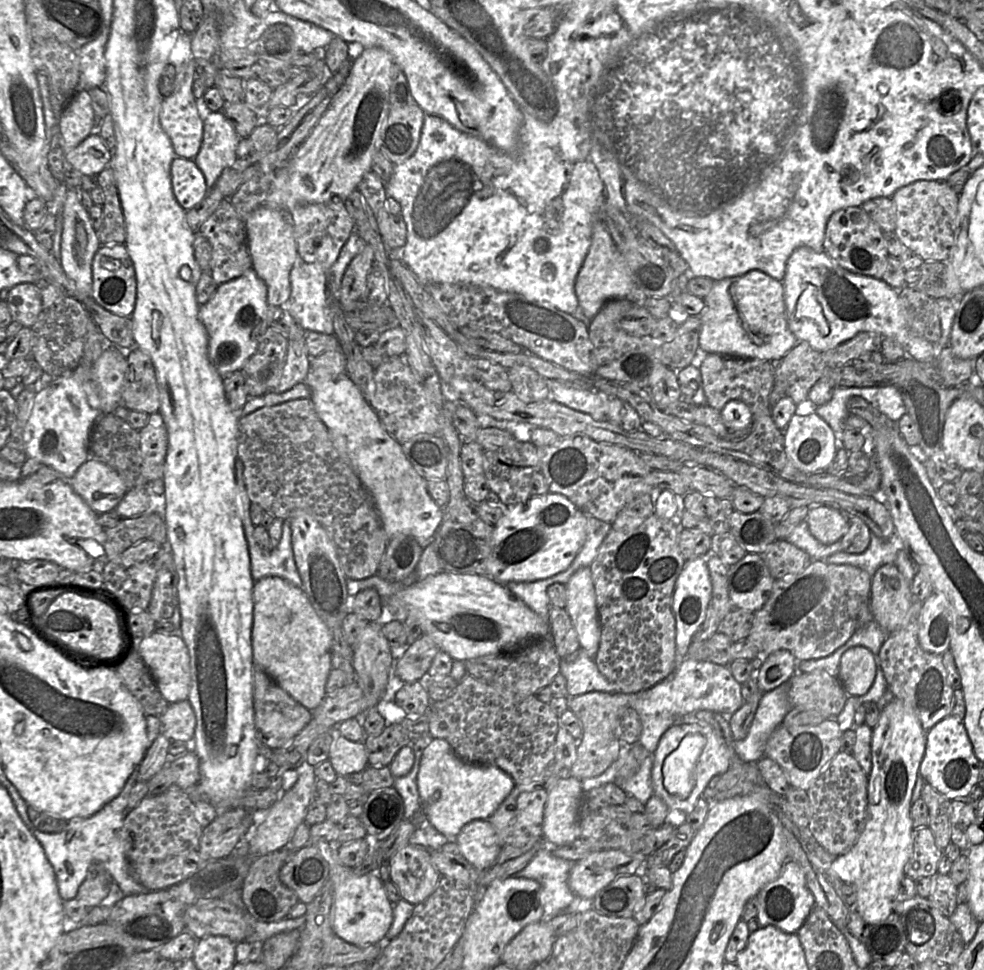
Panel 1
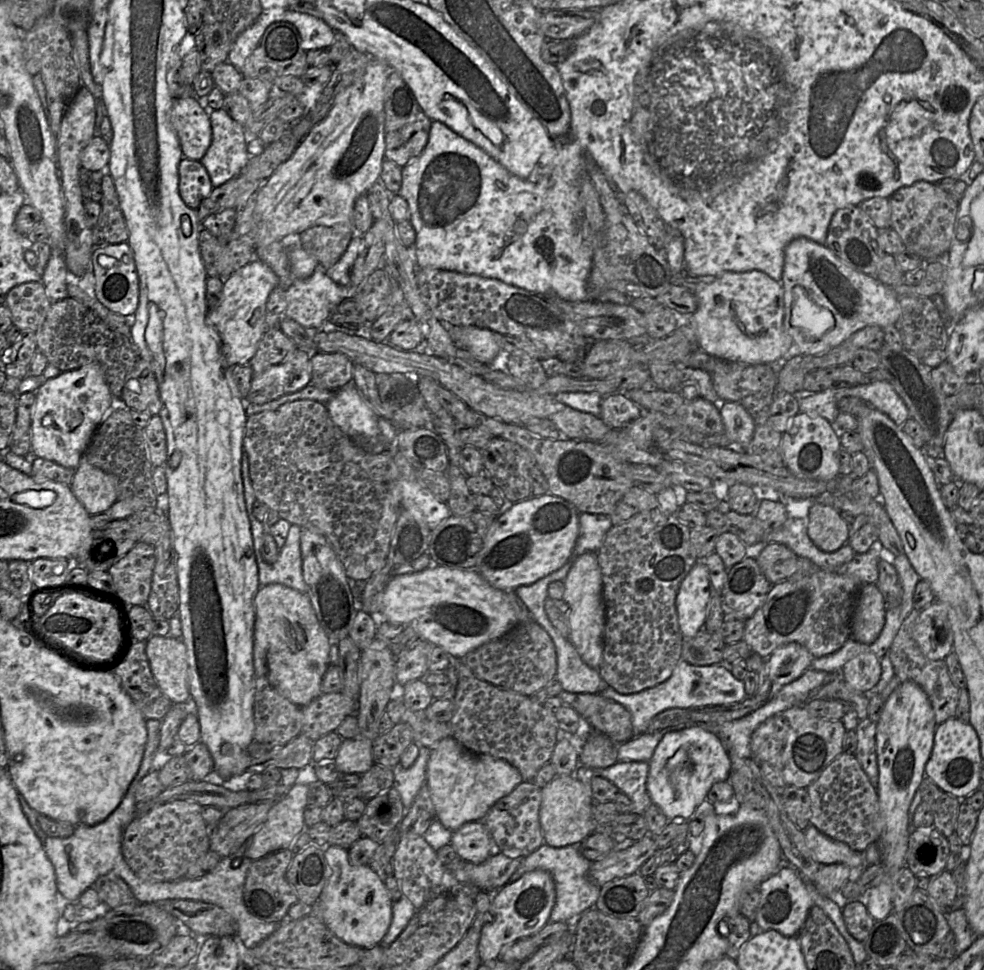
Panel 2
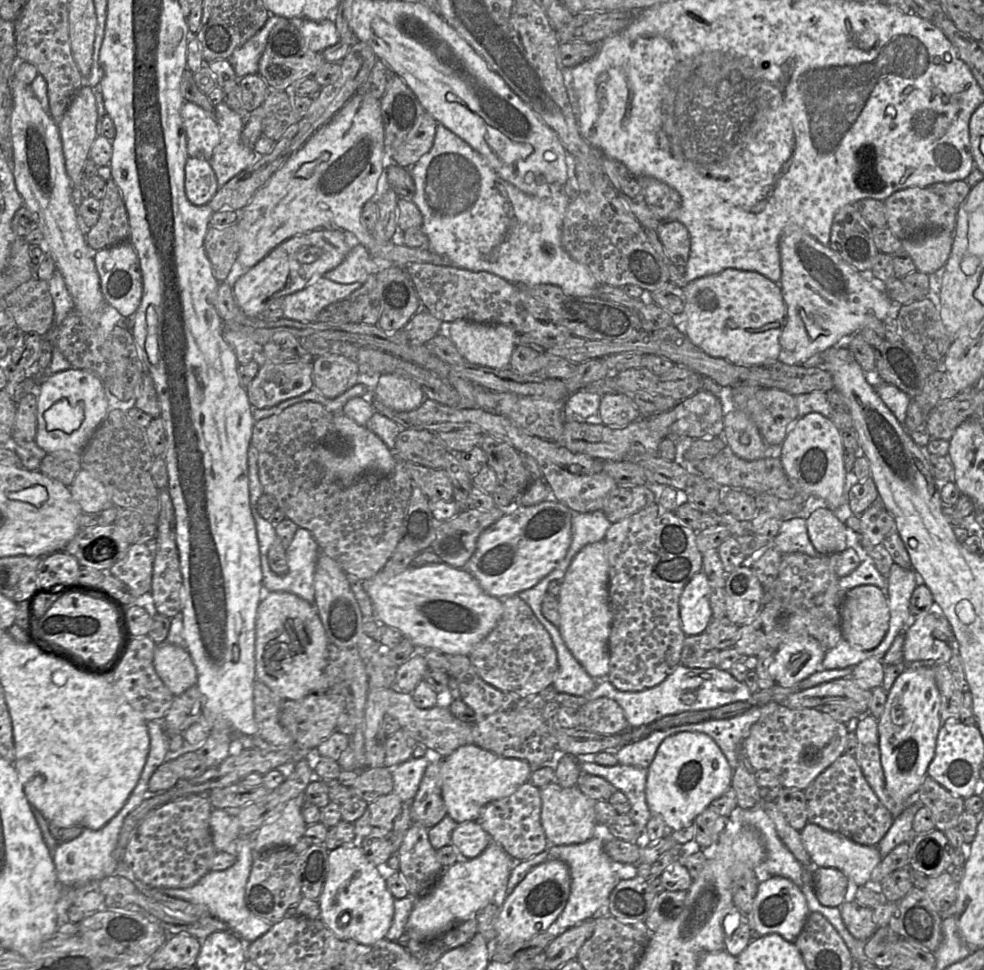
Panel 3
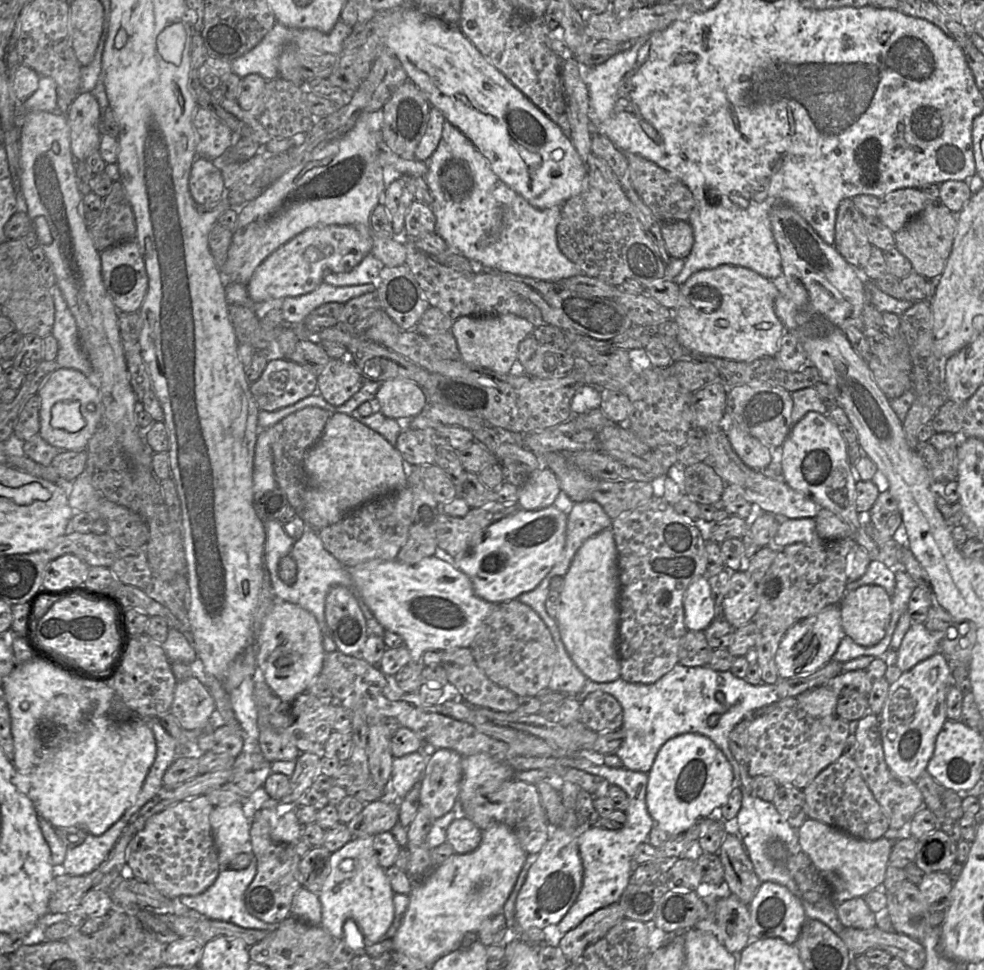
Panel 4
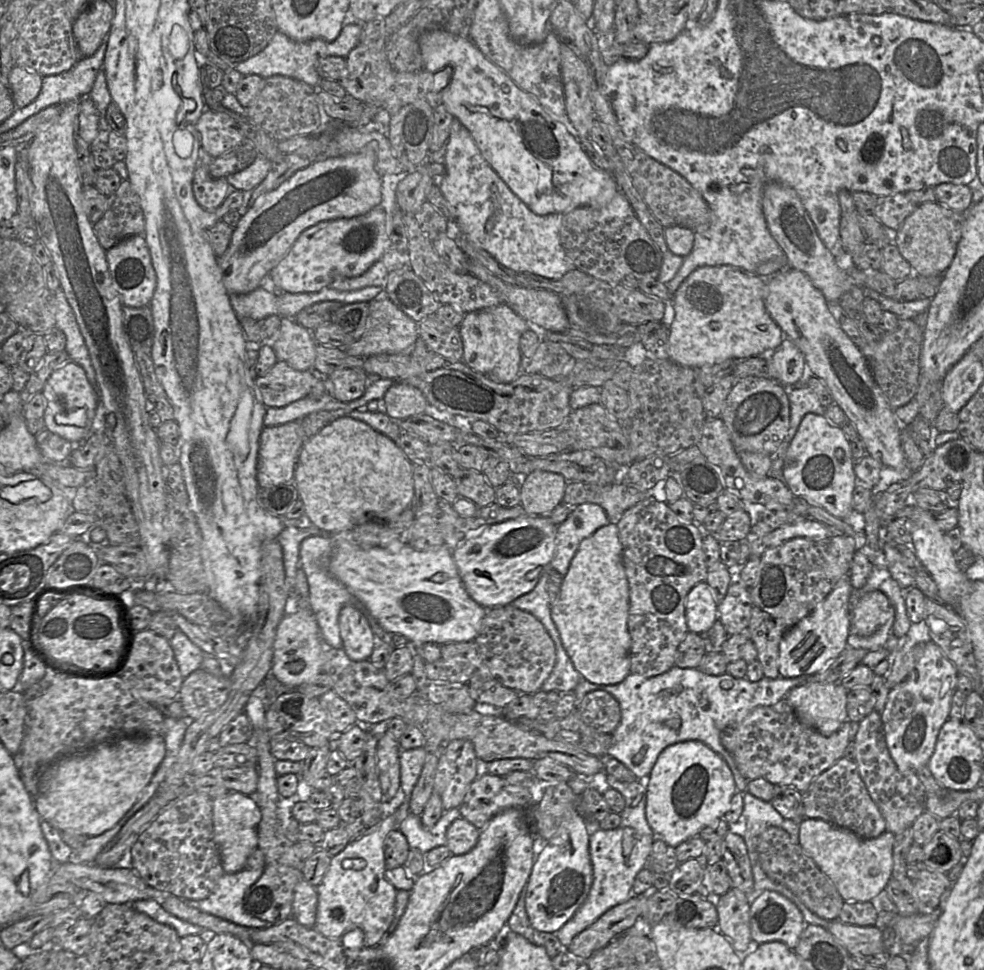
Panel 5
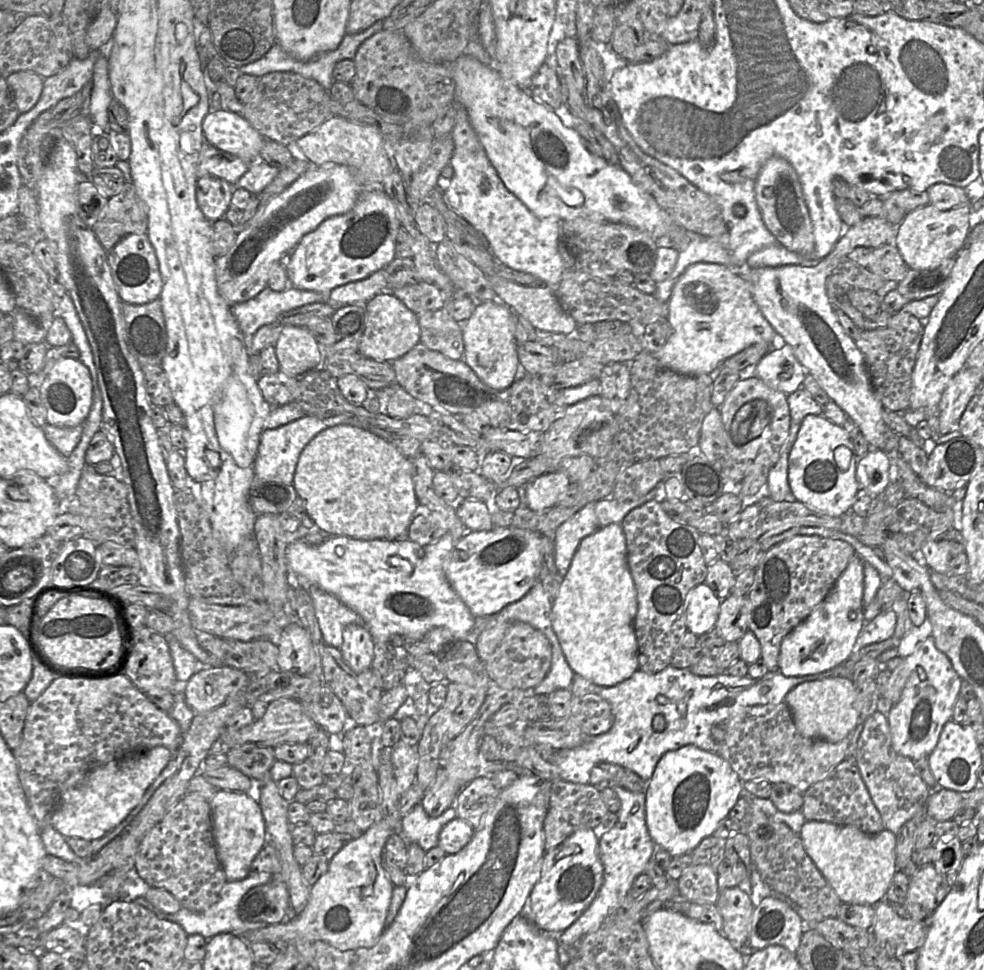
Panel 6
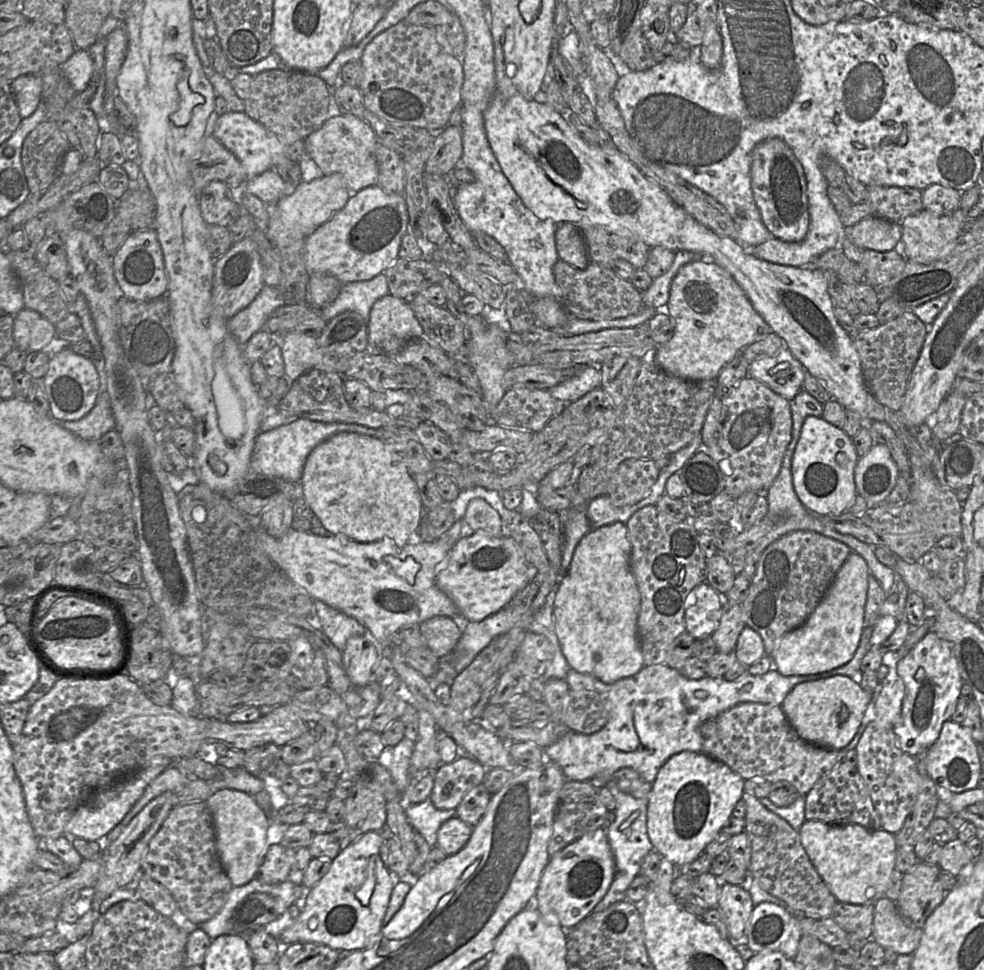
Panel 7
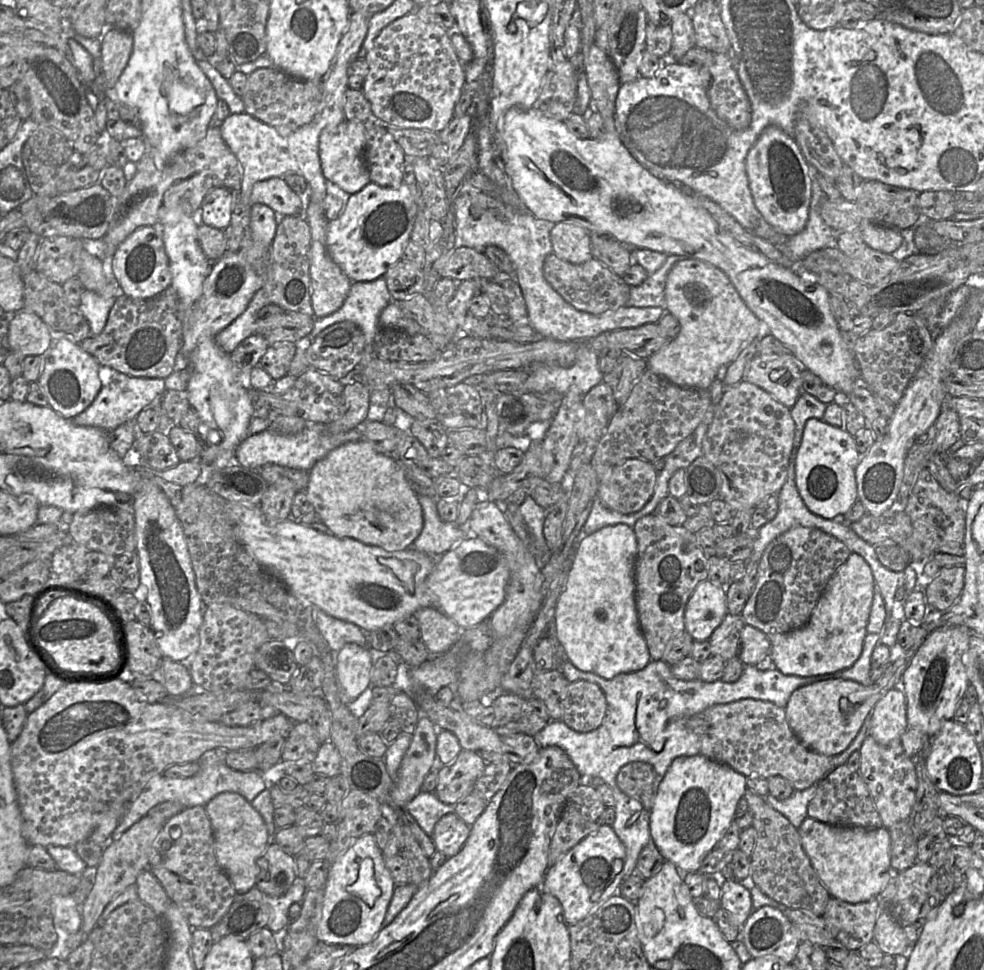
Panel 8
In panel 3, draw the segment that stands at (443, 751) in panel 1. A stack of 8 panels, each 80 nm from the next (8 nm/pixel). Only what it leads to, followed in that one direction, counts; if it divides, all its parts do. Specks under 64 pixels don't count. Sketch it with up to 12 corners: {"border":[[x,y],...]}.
{"border":[[475,744],[441,761],[441,794],[458,824],[511,795],[533,770]]}

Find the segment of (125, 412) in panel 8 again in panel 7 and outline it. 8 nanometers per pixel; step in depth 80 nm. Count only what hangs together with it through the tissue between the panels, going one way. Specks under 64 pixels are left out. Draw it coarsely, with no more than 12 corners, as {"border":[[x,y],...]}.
{"border":[[108,393],[81,419],[56,422],[98,442],[115,429]]}

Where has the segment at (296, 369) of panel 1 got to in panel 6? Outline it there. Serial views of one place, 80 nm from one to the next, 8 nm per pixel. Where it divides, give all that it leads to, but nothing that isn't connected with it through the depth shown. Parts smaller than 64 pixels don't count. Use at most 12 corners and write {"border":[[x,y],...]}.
{"border":[[279,370],[258,378],[257,386],[272,407],[294,400],[298,378]]}

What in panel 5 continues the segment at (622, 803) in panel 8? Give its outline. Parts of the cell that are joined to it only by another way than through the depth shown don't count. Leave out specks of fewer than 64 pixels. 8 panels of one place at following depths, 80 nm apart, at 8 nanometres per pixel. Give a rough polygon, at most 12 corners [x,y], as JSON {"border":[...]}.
{"border":[[594,775],[625,798],[619,827],[589,837],[593,882],[557,931],[572,939],[632,896],[655,835],[648,777]]}

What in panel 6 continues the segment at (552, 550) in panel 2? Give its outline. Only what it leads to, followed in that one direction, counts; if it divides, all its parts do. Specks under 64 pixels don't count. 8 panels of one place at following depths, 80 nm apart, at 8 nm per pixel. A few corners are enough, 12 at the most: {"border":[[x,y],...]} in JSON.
{"border":[[514,527],[455,542],[446,577],[475,617],[539,580],[545,535]]}

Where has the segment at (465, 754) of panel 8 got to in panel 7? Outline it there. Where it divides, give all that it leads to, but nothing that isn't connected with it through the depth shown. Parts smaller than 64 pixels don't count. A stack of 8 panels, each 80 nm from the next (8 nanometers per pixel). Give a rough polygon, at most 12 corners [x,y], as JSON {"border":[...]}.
{"border":[[469,755],[441,764],[429,799],[456,809],[487,768]]}

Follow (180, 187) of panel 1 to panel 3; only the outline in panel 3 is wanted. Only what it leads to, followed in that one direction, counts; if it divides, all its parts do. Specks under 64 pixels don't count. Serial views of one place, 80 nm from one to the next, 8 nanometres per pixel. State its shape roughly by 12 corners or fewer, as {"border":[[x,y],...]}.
{"border":[[189,157],[185,193],[196,206],[219,190],[209,161]]}

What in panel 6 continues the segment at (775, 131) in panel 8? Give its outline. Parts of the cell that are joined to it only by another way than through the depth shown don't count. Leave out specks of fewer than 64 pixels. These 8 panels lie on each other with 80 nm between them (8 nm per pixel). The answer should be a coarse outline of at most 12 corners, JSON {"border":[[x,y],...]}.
{"border":[[787,160],[763,164],[755,198],[764,224],[791,252],[810,256],[812,223]]}

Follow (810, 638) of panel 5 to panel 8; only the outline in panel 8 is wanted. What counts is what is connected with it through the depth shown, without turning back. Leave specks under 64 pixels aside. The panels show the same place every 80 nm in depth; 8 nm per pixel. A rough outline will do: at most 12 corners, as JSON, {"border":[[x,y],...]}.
{"border":[[852,552],[773,667],[817,676],[861,655],[875,581]]}

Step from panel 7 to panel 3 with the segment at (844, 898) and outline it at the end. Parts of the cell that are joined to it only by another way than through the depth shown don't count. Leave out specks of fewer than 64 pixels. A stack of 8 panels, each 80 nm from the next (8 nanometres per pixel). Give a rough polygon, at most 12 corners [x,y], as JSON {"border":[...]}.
{"border":[[809,822],[800,831],[812,867],[868,884],[883,858]]}

